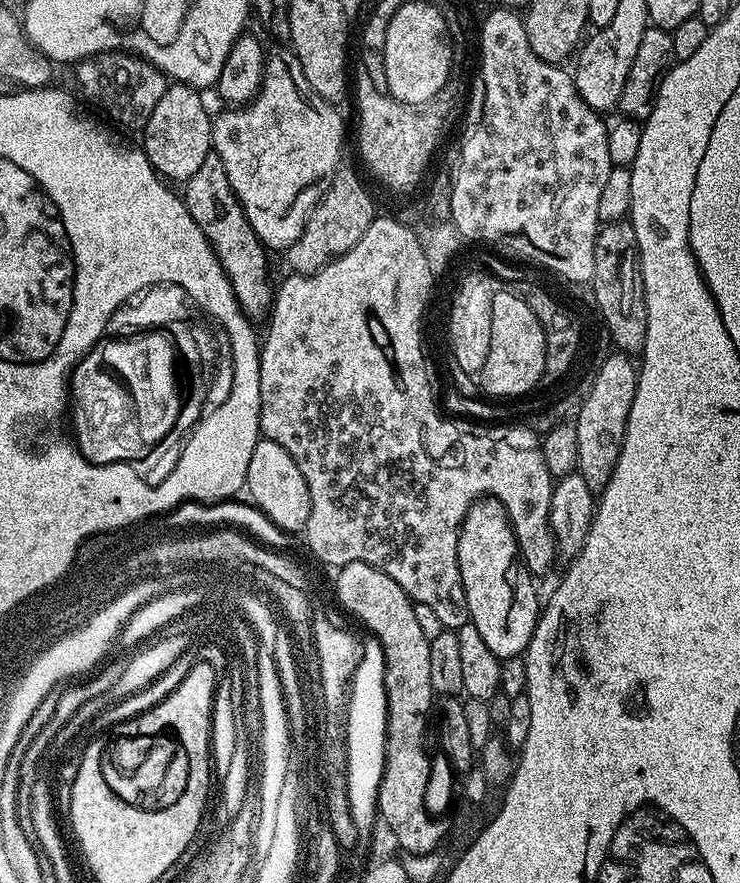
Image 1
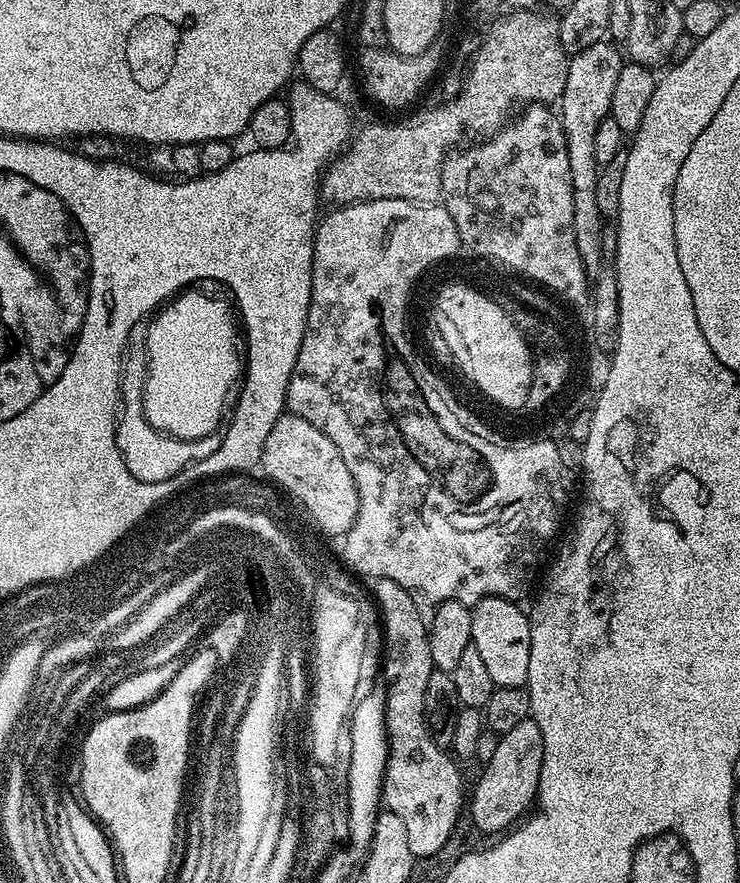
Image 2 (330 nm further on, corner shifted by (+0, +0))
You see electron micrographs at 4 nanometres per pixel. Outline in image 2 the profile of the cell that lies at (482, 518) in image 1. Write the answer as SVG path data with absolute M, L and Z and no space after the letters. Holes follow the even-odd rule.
M483 596L472 608L472 644L484 659L490 678L498 688L522 688L530 674L530 619L519 603L503 600L501 596Z

